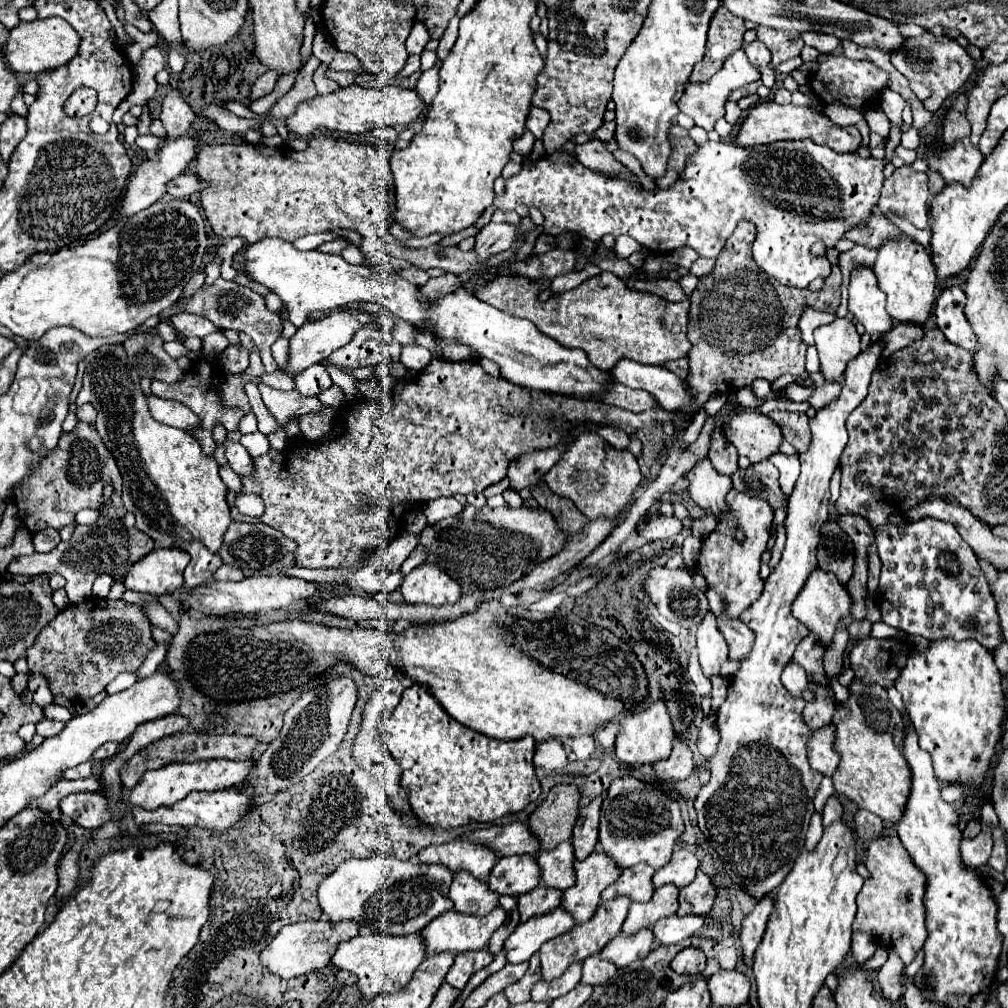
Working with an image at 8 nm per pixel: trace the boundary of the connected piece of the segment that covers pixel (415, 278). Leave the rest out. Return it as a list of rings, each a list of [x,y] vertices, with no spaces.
[[[419,268],[401,270],[401,274],[403,274],[405,280],[409,280],[409,282],[413,282],[413,284],[417,284],[417,286],[423,286],[423,284],[429,280],[429,274],[423,272],[423,270],[419,270]]]

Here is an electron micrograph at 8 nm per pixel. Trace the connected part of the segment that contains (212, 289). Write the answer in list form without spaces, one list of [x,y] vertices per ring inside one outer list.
[[[219,278],[219,284],[211,284],[207,288],[199,288],[191,298],[179,298],[179,302],[175,302],[175,306],[163,310],[159,316],[169,320],[173,314],[177,312],[191,312],[191,314],[199,314],[207,320],[211,320],[213,324],[217,324],[217,328],[233,328],[233,330],[243,330],[245,334],[249,334],[253,338],[253,342],[259,346],[261,360],[265,366],[265,372],[275,372],[277,364],[271,356],[271,344],[281,336],[283,324],[279,314],[269,312],[265,308],[265,300],[261,294],[231,282],[231,280],[223,280]]]

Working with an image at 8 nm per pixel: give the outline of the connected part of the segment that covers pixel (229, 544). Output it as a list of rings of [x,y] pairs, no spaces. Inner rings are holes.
[[[233,522],[225,534],[223,546],[219,556],[225,564],[237,566],[243,570],[245,576],[271,576],[279,574],[285,566],[295,566],[295,540],[279,534],[275,528],[267,524],[247,524],[247,522]]]

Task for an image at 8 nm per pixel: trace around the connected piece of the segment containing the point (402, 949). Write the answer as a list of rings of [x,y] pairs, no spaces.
[[[369,934],[355,936],[337,946],[337,952],[331,960],[339,970],[347,970],[357,976],[357,988],[363,998],[375,998],[382,992],[394,993],[409,984],[415,968],[423,962],[425,948],[421,944],[421,936],[387,936],[387,934]]]

